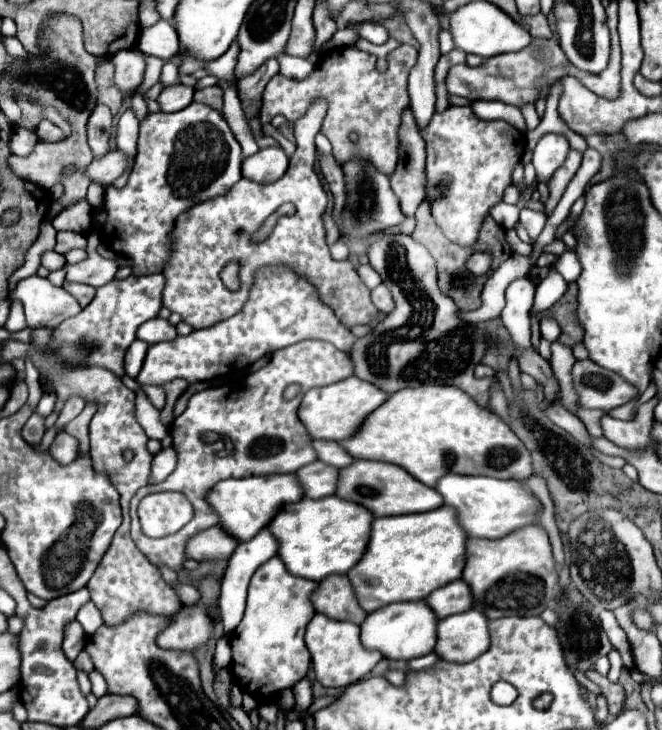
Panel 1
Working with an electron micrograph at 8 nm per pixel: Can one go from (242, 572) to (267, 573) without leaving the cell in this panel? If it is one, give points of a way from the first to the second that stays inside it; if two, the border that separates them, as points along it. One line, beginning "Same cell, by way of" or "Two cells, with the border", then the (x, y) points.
Two cells, with the border (227, 635), (234, 632), (242, 621), (247, 600), (247, 589), (254, 572), (262, 564), (266, 564), (266, 562), (269, 562), (277, 555)

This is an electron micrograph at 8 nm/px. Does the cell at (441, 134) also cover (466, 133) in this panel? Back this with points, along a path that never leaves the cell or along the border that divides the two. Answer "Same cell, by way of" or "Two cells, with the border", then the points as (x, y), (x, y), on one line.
Same cell, by way of (453, 133)

